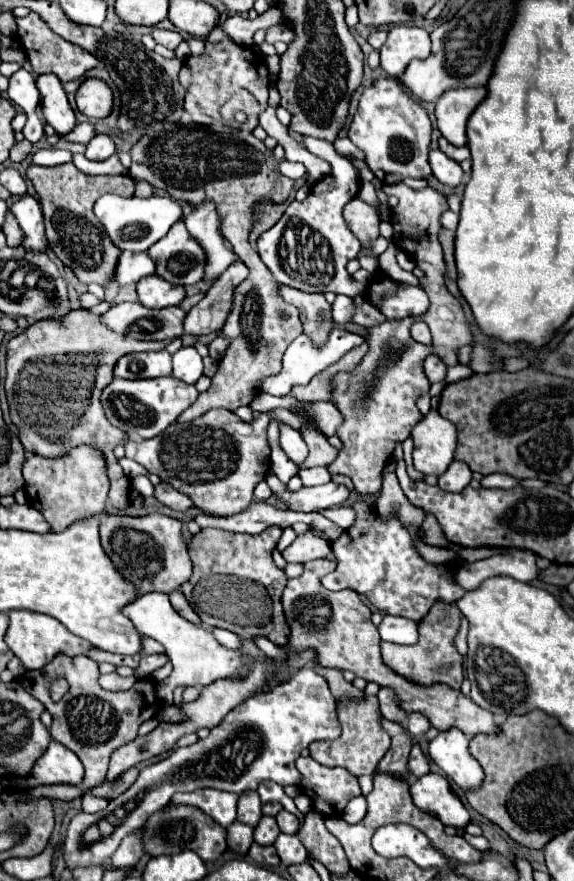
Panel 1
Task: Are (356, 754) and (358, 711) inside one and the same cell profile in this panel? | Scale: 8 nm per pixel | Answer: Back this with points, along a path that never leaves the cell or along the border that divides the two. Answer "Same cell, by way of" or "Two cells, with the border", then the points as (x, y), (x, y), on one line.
Same cell, by way of (362, 733)

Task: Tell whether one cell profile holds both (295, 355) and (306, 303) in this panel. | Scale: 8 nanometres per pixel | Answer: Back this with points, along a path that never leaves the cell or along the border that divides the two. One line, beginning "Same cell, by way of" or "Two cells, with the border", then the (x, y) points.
Two cells, with the border (303, 333), (306, 336), (308, 336), (308, 338), (311, 340), (311, 343), (314, 343), (315, 345), (326, 345), (330, 332), (335, 328)

